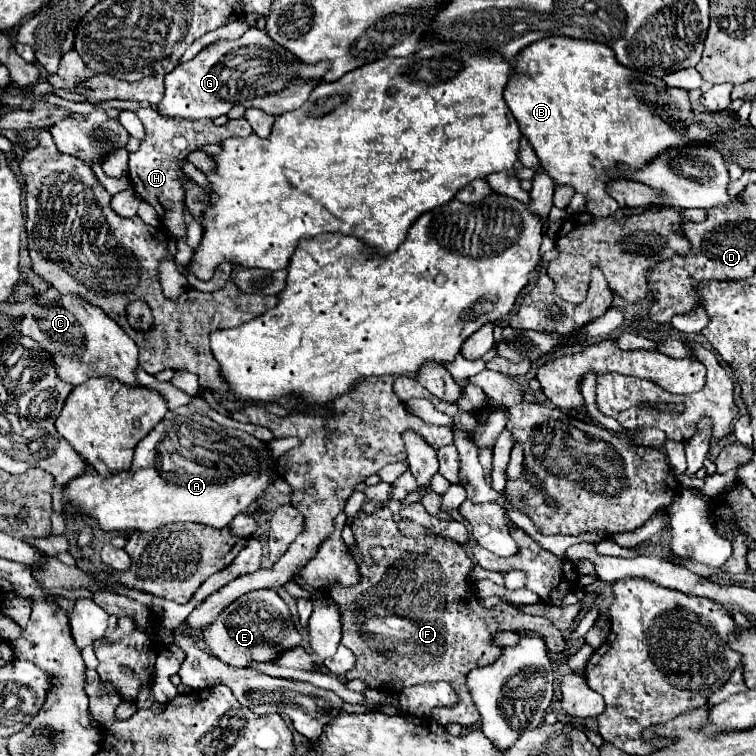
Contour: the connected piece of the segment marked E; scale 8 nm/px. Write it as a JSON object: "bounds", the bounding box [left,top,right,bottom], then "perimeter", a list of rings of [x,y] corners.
{"bounds":[204,590,302,666],"perimeter":[[[254,590],[234,600],[216,618],[216,622],[204,630],[204,638],[216,658],[230,666],[246,666],[248,660],[274,662],[280,652],[300,646],[302,642],[300,634],[294,628],[288,606],[276,594],[276,590]]]}

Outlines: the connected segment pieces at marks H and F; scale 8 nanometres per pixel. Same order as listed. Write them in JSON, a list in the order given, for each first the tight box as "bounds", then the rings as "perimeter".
[{"bounds":[128,106,252,238],"perimeter":[[[140,106],[136,110],[138,118],[146,128],[146,138],[140,142],[140,150],[130,154],[130,168],[128,176],[136,190],[136,194],[148,202],[158,218],[160,228],[170,238],[186,238],[186,222],[184,222],[184,180],[188,178],[182,172],[182,164],[186,162],[188,154],[200,150],[208,144],[224,142],[230,136],[250,136],[252,128],[246,118],[228,120],[222,126],[216,126],[212,120],[182,120],[182,118],[164,118],[150,106]]]},{"bounds":[326,506,562,726],"perimeter":[[[382,506],[372,514],[360,510],[352,522],[352,532],[356,544],[350,546],[348,552],[358,564],[360,582],[350,588],[342,584],[332,584],[326,590],[326,594],[332,600],[336,600],[340,608],[342,644],[356,656],[356,666],[346,674],[346,678],[358,678],[366,682],[368,688],[384,686],[390,690],[402,690],[406,686],[414,686],[420,682],[444,680],[452,684],[452,688],[460,694],[460,702],[452,708],[436,708],[434,718],[444,726],[452,722],[458,722],[462,726],[474,726],[476,722],[480,722],[480,716],[478,708],[474,708],[470,690],[466,688],[466,676],[470,674],[470,670],[482,668],[486,664],[492,664],[492,660],[498,660],[504,646],[498,646],[494,642],[496,634],[506,630],[536,630],[546,638],[548,644],[550,638],[552,642],[558,642],[558,638],[562,638],[562,632],[548,618],[524,614],[516,604],[508,600],[488,610],[480,606],[478,596],[474,594],[474,586],[470,584],[474,560],[458,544],[446,539],[429,536],[406,538],[398,530],[388,506]]]}]

